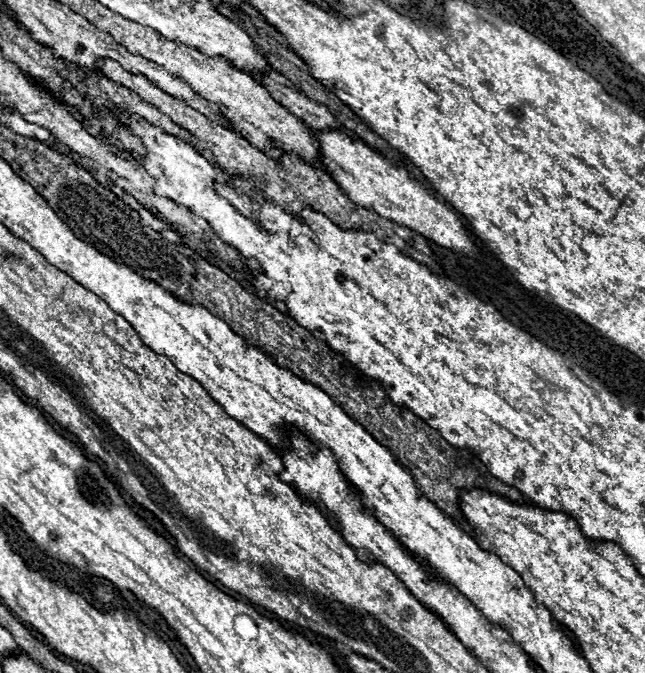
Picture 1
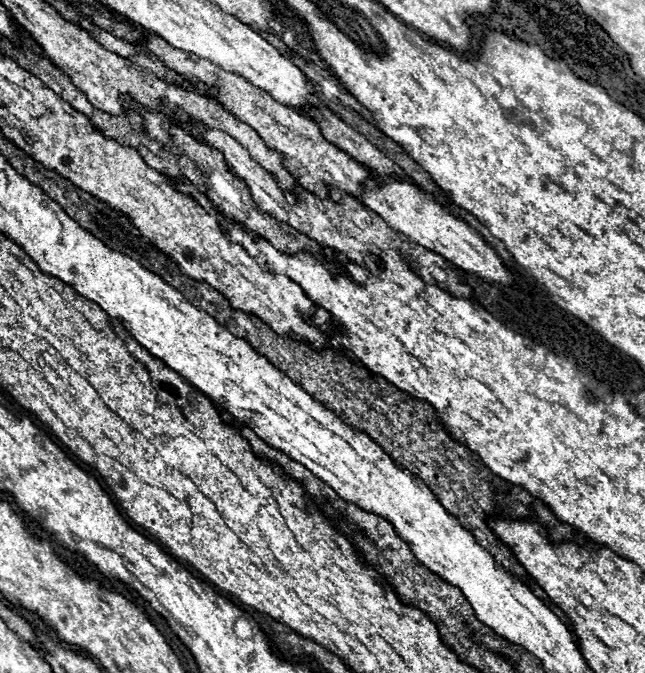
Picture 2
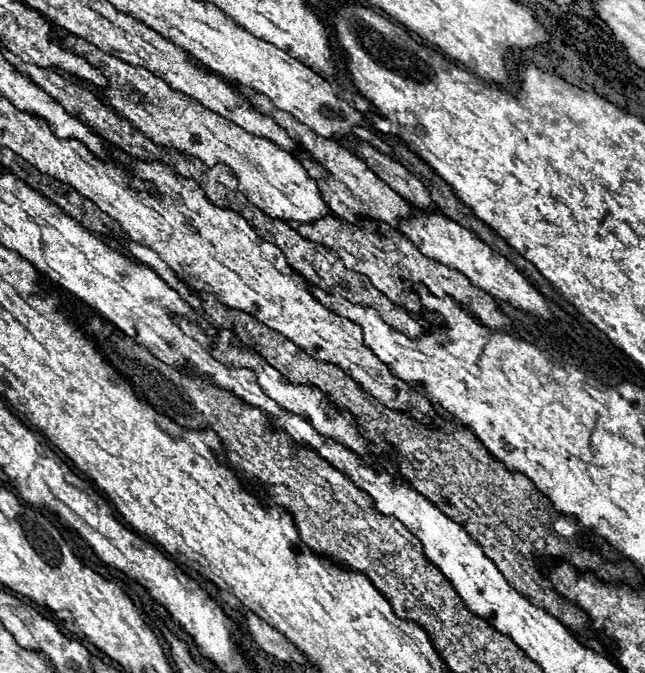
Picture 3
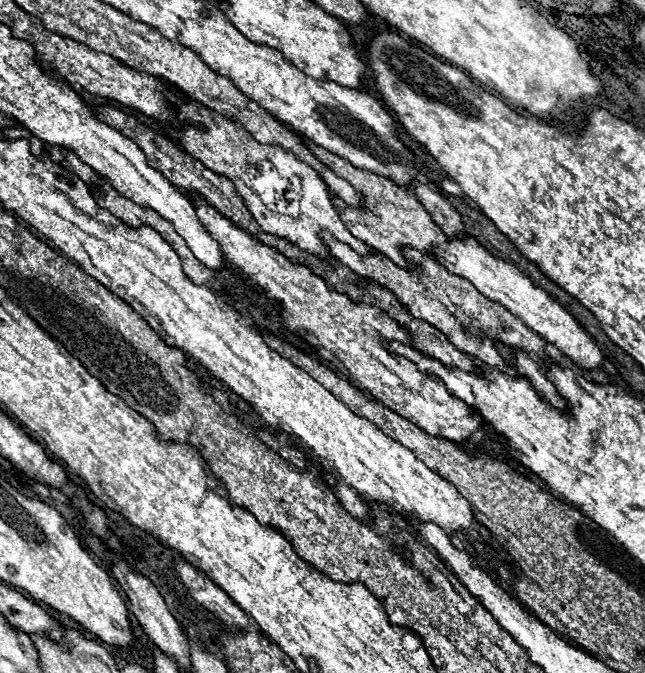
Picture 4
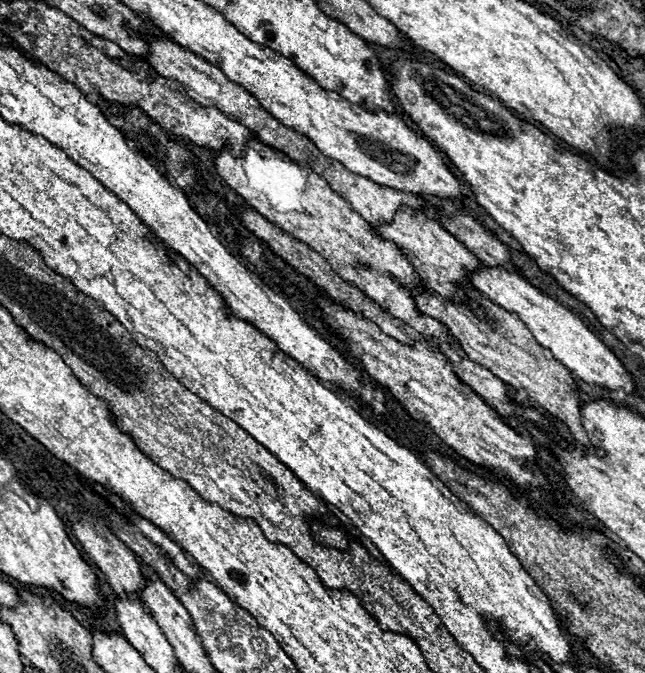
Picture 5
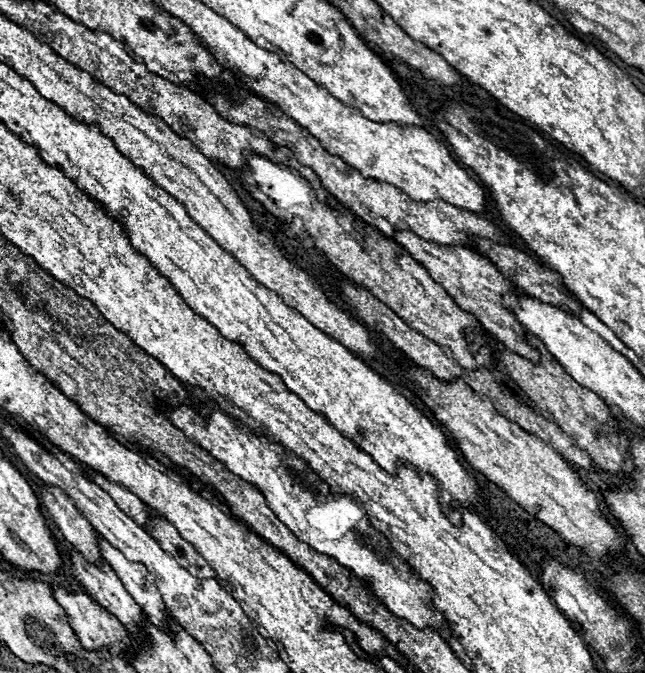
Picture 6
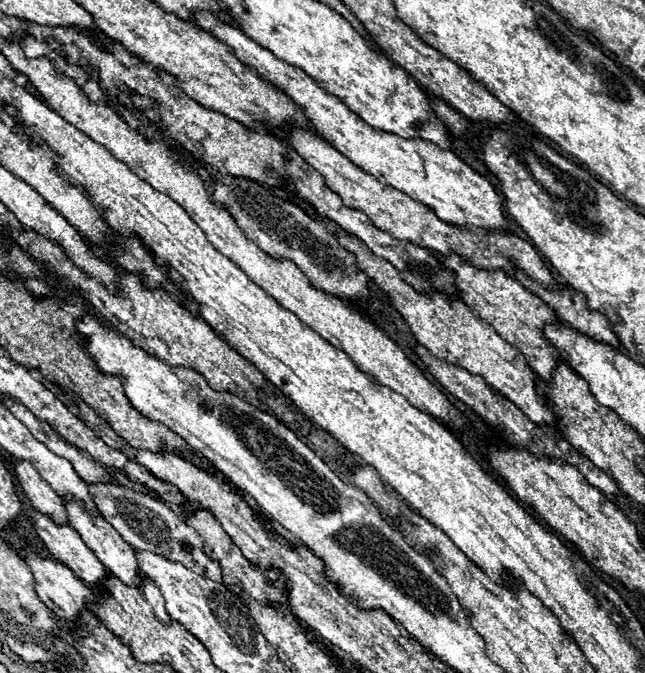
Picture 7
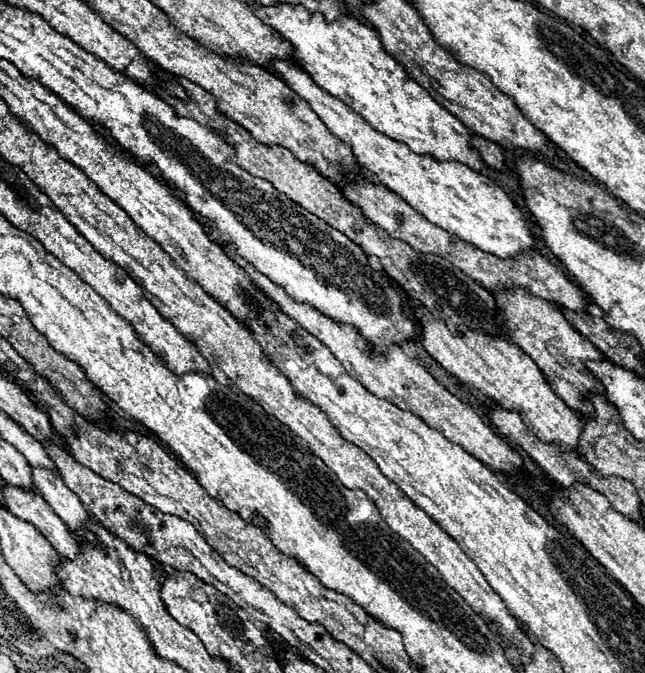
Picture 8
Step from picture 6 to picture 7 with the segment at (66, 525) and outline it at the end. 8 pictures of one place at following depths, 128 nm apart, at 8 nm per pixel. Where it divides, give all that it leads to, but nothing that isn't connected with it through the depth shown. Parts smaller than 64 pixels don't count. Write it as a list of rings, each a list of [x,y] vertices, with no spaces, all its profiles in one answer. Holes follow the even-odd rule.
[[[16,460],[12,466],[16,468],[18,484],[26,492],[32,506],[38,512],[52,516],[52,520],[56,520],[56,524],[68,524],[70,526],[62,498],[52,490],[52,486],[46,480],[40,478],[36,468],[30,462],[22,462],[22,460]]]

